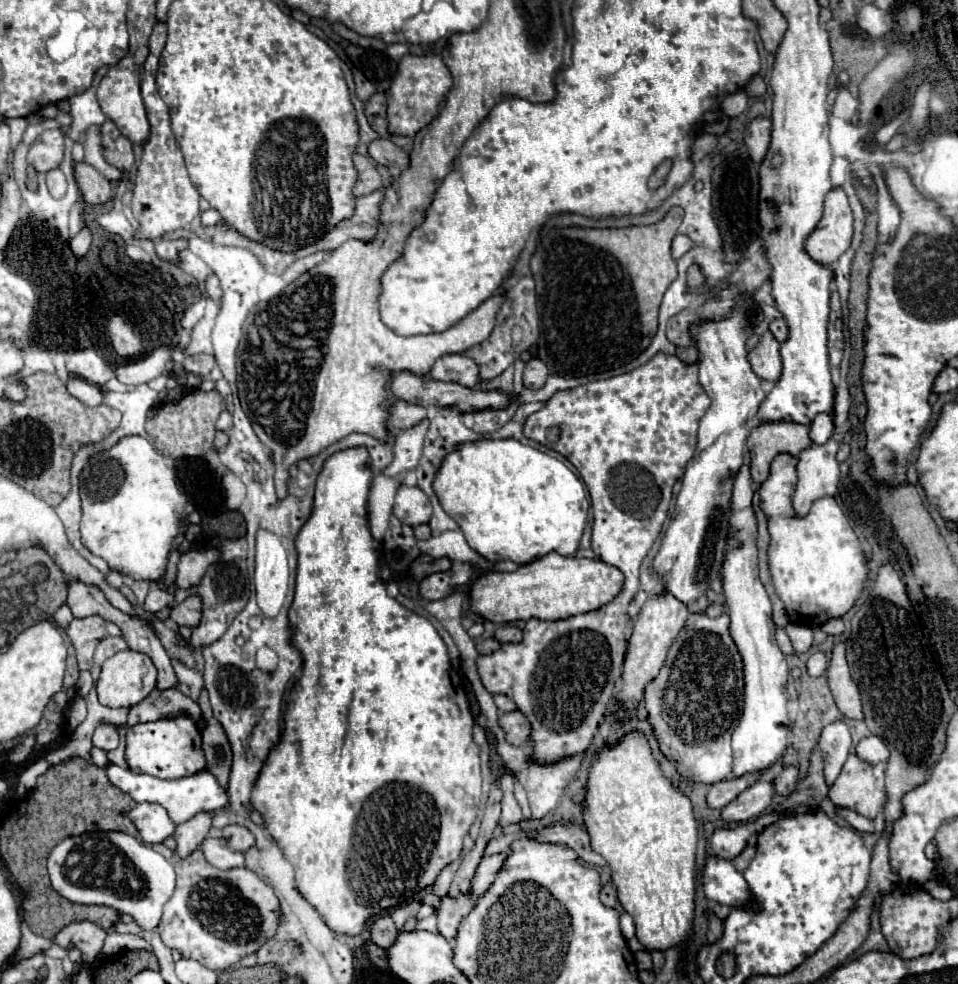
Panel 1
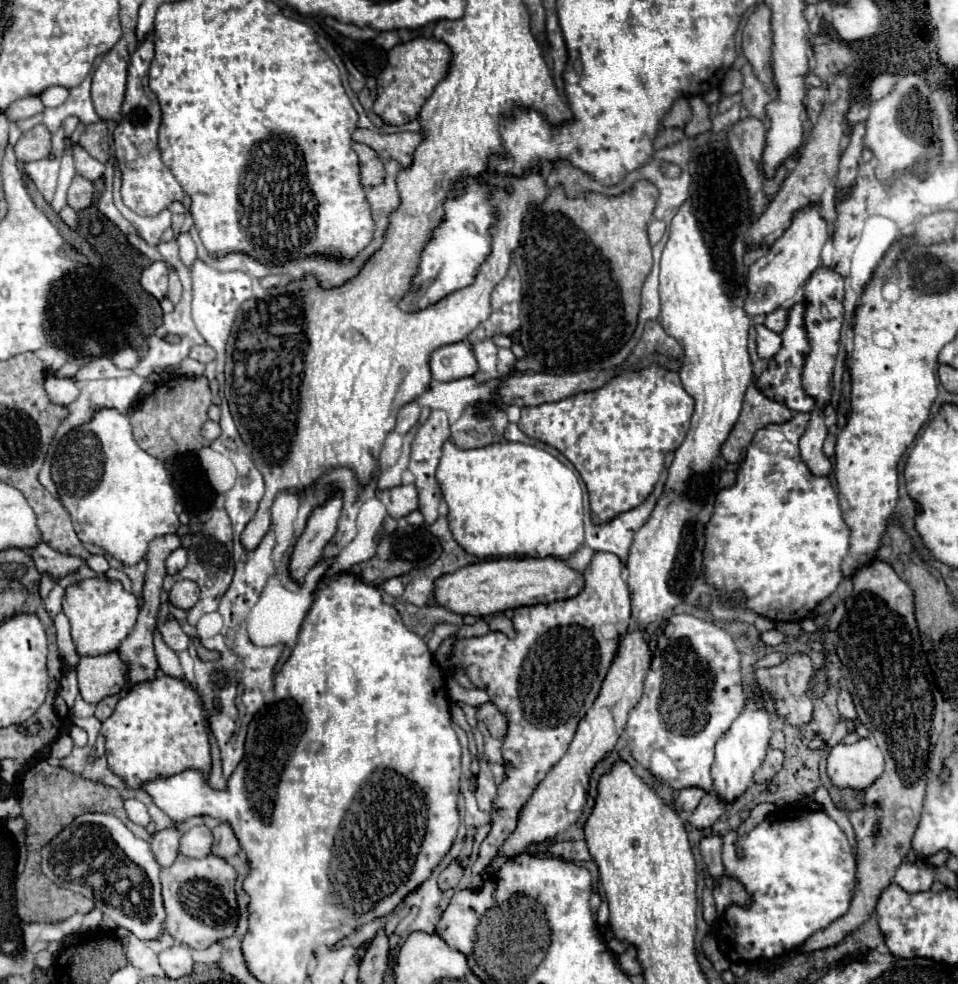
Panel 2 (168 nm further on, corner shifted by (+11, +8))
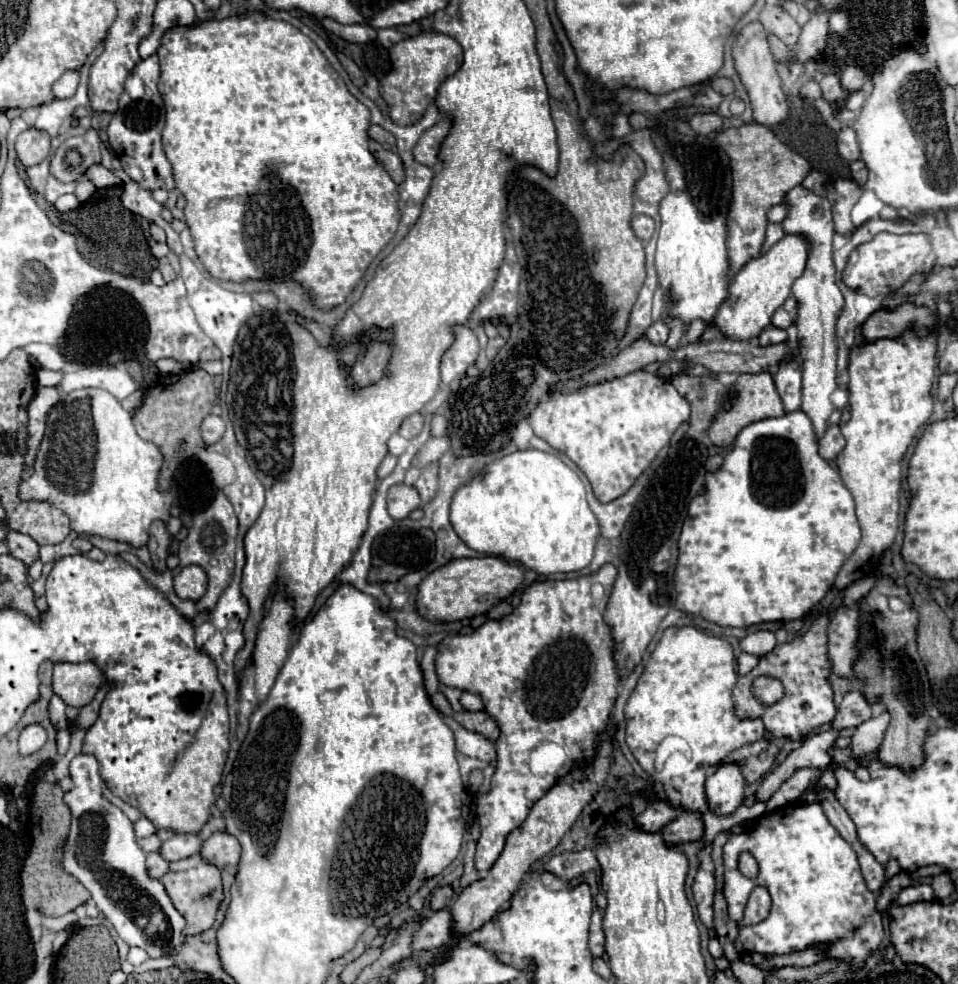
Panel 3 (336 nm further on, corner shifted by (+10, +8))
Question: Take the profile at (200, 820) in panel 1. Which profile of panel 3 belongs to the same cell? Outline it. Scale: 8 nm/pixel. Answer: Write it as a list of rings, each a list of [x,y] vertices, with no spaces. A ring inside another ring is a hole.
[[[160,850],[148,854],[146,868],[148,868],[150,876],[154,876],[154,878],[162,878],[162,876],[168,872],[168,866],[170,866],[170,862],[160,854]]]

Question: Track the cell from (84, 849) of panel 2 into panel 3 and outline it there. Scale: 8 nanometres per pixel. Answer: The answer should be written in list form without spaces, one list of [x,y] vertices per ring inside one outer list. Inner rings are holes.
[[[78,754],[70,762],[70,776],[74,780],[74,788],[70,792],[66,792],[64,800],[72,810],[72,826],[70,826],[66,844],[64,844],[62,870],[66,874],[74,876],[90,892],[98,910],[112,922],[118,936],[128,946],[140,946],[152,958],[172,954],[176,944],[180,944],[180,940],[182,940],[184,918],[172,906],[172,900],[168,898],[164,884],[148,874],[146,852],[140,848],[140,844],[136,840],[132,822],[126,818],[126,814],[120,808],[116,808],[114,804],[110,804],[102,798],[102,778],[98,774],[98,760],[90,754]]]

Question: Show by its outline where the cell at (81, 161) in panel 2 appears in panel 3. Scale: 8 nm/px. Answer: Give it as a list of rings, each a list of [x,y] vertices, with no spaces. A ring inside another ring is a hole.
[[[92,164],[90,168],[86,168],[86,178],[88,178],[96,188],[106,188],[106,186],[120,184],[120,178],[114,176],[110,170],[106,170],[102,164]]]

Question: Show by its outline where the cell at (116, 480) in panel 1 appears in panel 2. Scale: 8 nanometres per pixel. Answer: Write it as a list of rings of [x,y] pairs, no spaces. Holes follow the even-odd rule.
[[[97,408],[87,424],[69,430],[59,440],[51,464],[51,478],[57,484],[65,510],[73,518],[79,540],[103,548],[107,554],[115,556],[127,566],[137,564],[147,554],[147,546],[153,538],[173,534],[179,528],[175,514],[179,497],[171,476],[161,460],[139,448],[131,432],[129,418],[115,408]]]

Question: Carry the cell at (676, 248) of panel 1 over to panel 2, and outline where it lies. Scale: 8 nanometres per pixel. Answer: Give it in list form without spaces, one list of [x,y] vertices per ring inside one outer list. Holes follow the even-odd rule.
[[[651,220],[651,222],[649,222],[649,226],[647,226],[647,234],[649,234],[649,242],[651,242],[651,246],[655,246],[655,244],[661,240],[665,228],[667,228],[667,224],[661,222],[661,220]]]

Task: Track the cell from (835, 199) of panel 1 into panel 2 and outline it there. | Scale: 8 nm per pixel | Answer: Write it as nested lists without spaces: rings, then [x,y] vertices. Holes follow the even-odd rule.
[[[817,204],[797,212],[791,226],[783,232],[781,238],[775,240],[769,252],[749,266],[747,272],[749,296],[745,300],[745,314],[751,318],[759,314],[769,314],[777,310],[785,300],[793,298],[797,290],[807,282],[807,278],[817,270],[819,254],[827,238],[829,238],[829,224],[819,214]]]

